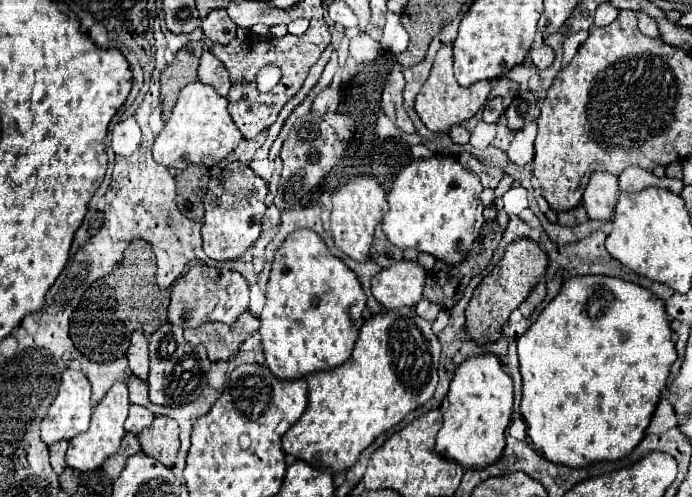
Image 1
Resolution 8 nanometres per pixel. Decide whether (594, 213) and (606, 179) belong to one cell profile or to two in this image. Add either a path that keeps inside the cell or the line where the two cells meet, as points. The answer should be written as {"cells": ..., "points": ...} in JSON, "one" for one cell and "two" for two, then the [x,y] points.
{"cells":"one","points":[[592,202]]}

